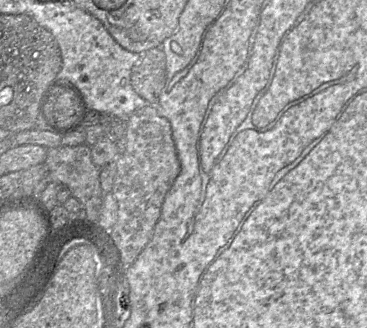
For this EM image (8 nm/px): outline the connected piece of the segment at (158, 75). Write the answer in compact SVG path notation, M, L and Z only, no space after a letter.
M161 47L141 54L140 60L132 68L131 85L148 104L158 104L166 85L166 56Z

